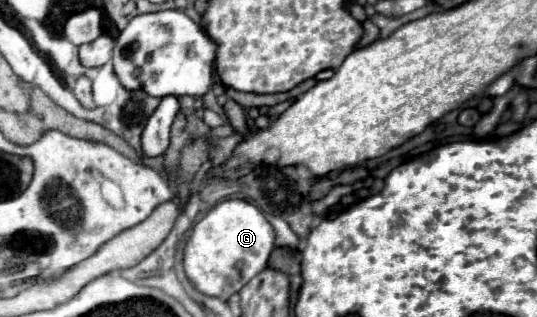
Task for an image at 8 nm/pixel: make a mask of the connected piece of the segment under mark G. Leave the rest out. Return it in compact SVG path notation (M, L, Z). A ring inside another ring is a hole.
M224 200L210 208L194 226L184 246L182 266L198 292L228 300L232 294L240 292L250 278L266 268L272 248L274 230L264 214L246 200Z

